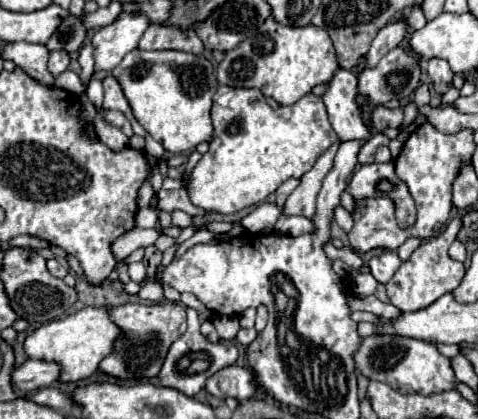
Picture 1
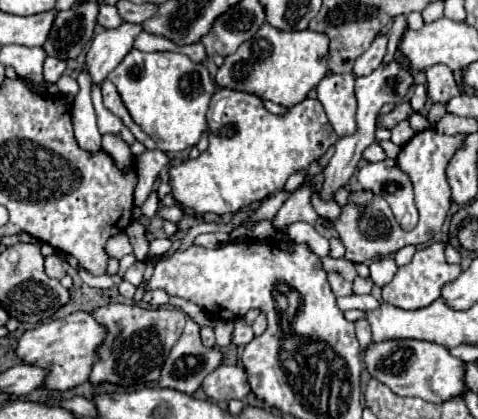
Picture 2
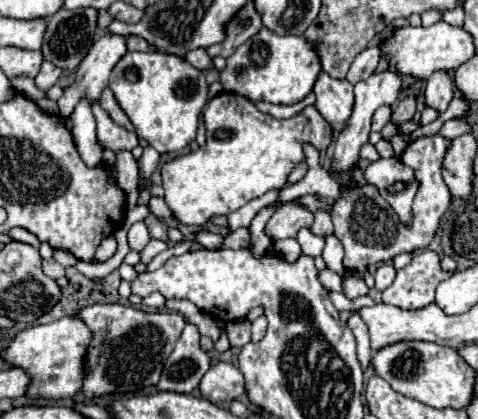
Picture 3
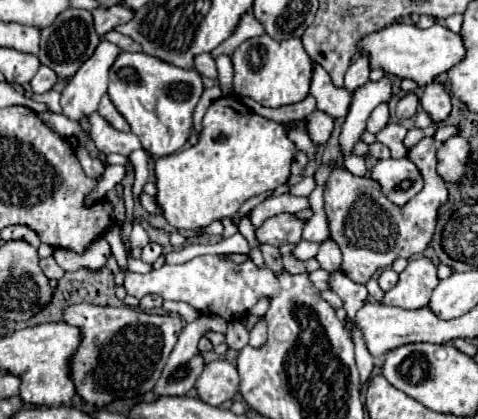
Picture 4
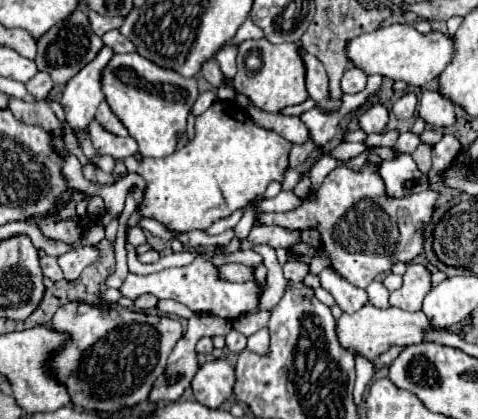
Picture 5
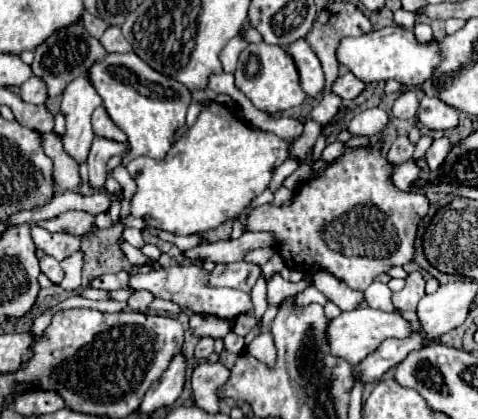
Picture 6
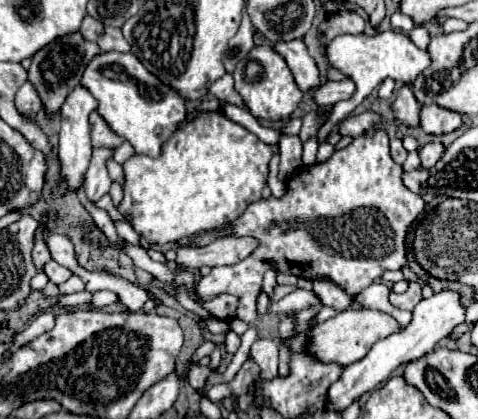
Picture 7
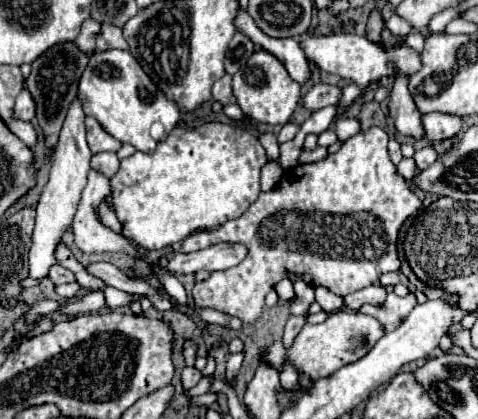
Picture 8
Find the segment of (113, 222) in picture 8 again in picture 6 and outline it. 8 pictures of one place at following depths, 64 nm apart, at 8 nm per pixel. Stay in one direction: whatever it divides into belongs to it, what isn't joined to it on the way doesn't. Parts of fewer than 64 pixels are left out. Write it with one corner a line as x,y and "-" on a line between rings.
124,228
124,232
122,232
122,238
124,238
128,244
136,246
136,248
142,248
142,246
144,246
142,232
140,232
140,230
136,230
136,228

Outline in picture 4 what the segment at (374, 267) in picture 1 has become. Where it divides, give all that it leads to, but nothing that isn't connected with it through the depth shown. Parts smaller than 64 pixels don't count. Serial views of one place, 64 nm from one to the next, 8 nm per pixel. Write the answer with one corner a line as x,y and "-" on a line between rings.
384,268
378,276
378,284
382,290
390,290
398,282
398,274
392,268

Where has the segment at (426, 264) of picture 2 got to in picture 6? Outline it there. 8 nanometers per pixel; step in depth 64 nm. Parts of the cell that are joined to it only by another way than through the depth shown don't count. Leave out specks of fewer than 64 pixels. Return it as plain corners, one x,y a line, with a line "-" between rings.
410,272
406,278
406,286
400,292
392,294
392,304
398,310
412,310
416,312
416,304
420,302
420,298
426,294
426,280
422,276
422,272

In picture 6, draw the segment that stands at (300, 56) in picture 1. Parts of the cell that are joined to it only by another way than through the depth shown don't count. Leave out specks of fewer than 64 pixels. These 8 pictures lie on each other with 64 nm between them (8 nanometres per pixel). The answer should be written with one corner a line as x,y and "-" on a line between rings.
266,42
248,44
240,54
234,76
240,92
244,92
244,96
248,96
258,110
270,114
300,106
306,100
306,92
300,88
300,74
296,72
296,64
292,64
292,56
288,56
282,46
272,46

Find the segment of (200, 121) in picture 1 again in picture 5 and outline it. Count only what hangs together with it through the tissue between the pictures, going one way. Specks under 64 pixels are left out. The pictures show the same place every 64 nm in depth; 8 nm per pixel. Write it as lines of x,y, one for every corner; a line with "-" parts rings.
138,52
114,54
104,68
102,88
114,114
128,128
130,136
136,138
140,146
138,152
150,158
164,158
178,148
178,140
186,132
186,118
200,94
196,78
186,78
170,68
160,68
150,60
144,60

